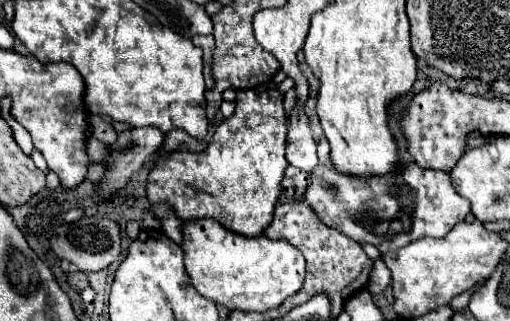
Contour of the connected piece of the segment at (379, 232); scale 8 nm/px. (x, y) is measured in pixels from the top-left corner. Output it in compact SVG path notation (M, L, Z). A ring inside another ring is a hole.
M415 162L401 164L397 174L369 178L369 182L365 182L365 178L337 174L333 164L317 164L311 172L303 198L305 204L317 214L319 222L341 230L355 242L373 244L381 254L399 250L423 236L443 238L469 214L469 202L455 192L447 172L425 170Z

